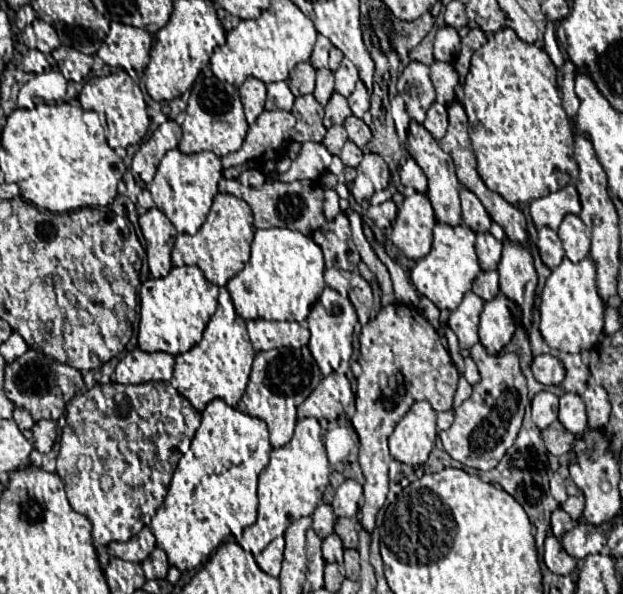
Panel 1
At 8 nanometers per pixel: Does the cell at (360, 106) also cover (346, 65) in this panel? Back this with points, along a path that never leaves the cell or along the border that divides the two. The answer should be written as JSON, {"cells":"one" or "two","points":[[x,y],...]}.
{"cells":"two","points":[[347,98],[355,90],[357,81],[360,80]]}

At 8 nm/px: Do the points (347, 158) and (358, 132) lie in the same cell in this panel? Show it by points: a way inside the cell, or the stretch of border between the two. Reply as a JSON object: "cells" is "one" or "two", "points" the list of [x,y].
{"cells":"two","points":[[348,140],[353,141],[353,143],[355,143],[355,145],[357,145],[359,149],[365,150]]}

